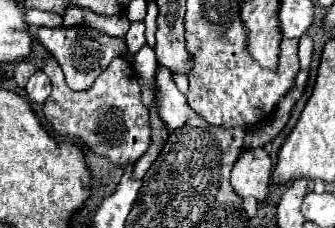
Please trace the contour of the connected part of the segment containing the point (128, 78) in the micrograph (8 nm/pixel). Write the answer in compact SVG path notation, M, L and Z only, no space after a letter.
M48 54L42 60L40 70L52 82L52 94L44 102L42 112L48 126L58 136L80 138L88 146L88 150L110 158L110 162L120 168L134 164L146 152L146 148L150 148L152 144L150 114L140 102L140 86L136 74L124 56L114 58L110 66L96 78L96 84L80 92L74 92L66 86L62 68L58 68L58 62L52 54Z

